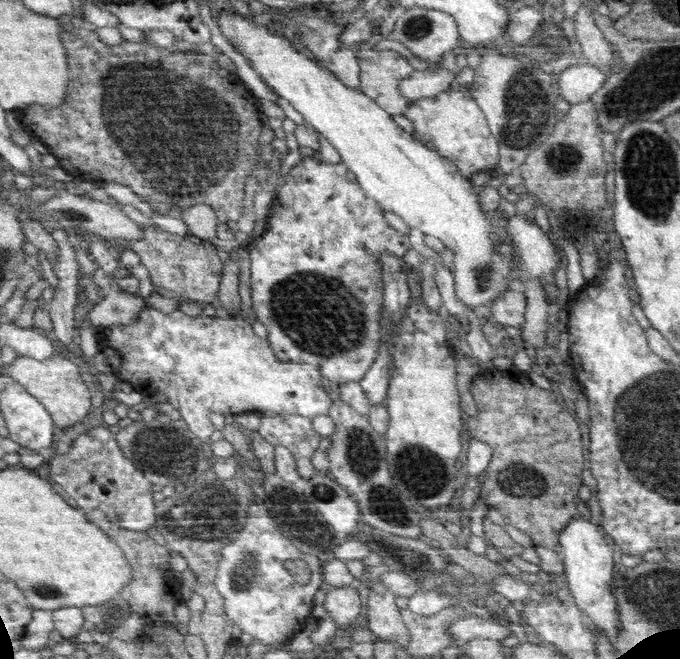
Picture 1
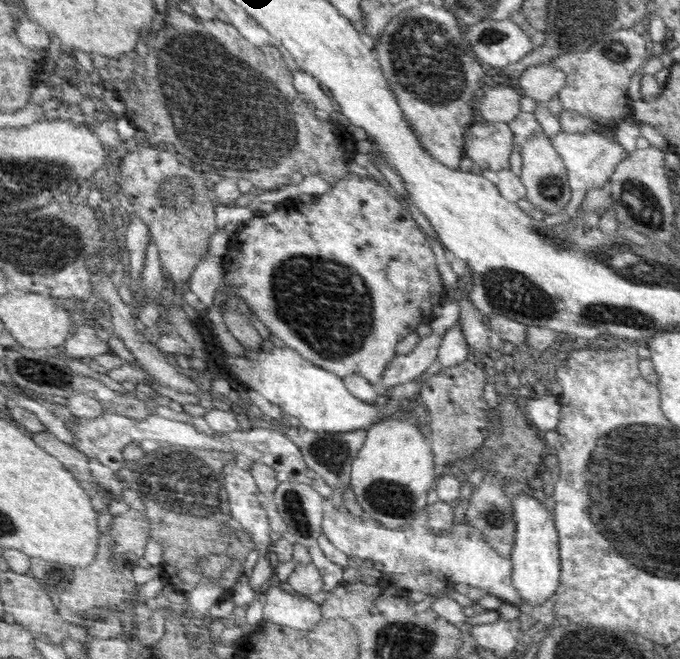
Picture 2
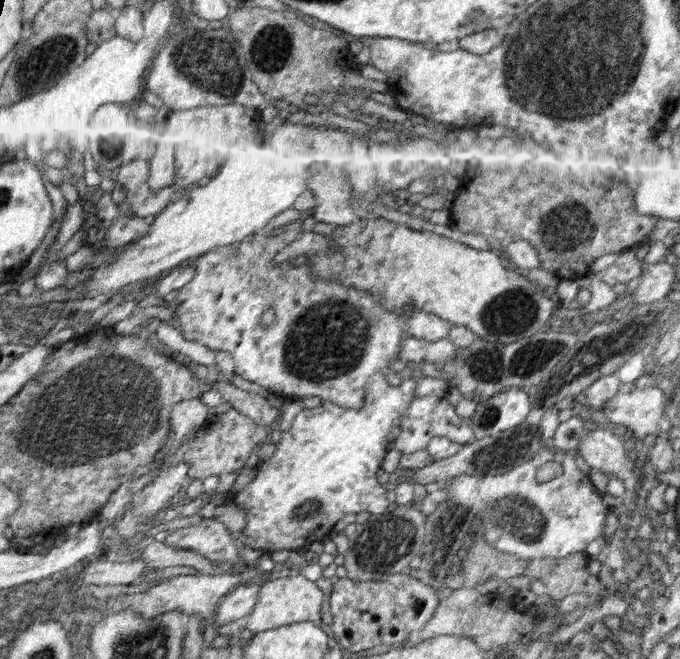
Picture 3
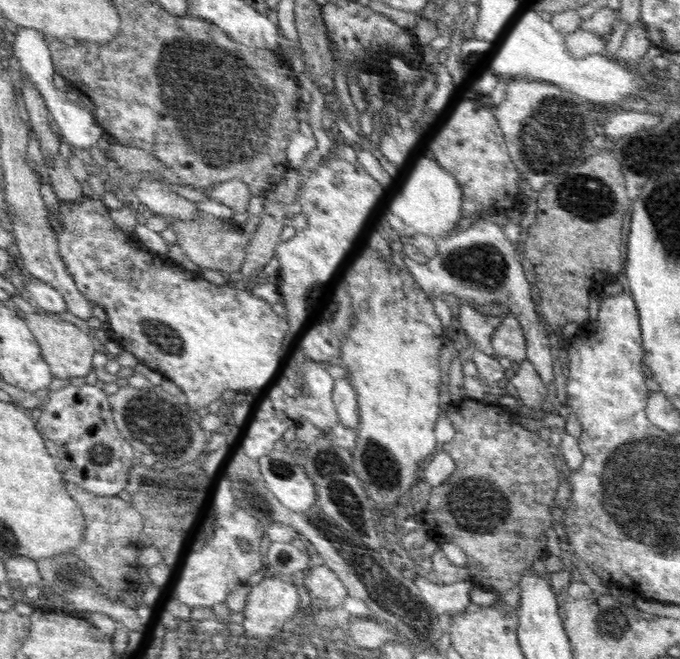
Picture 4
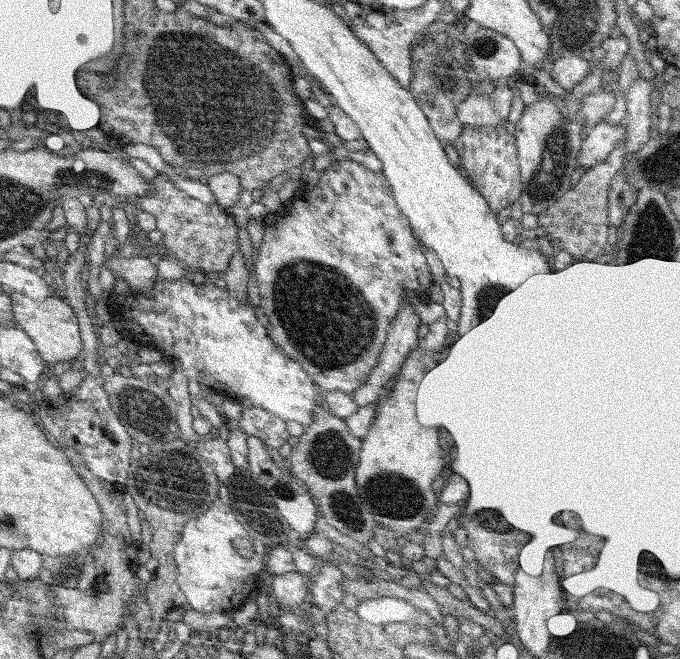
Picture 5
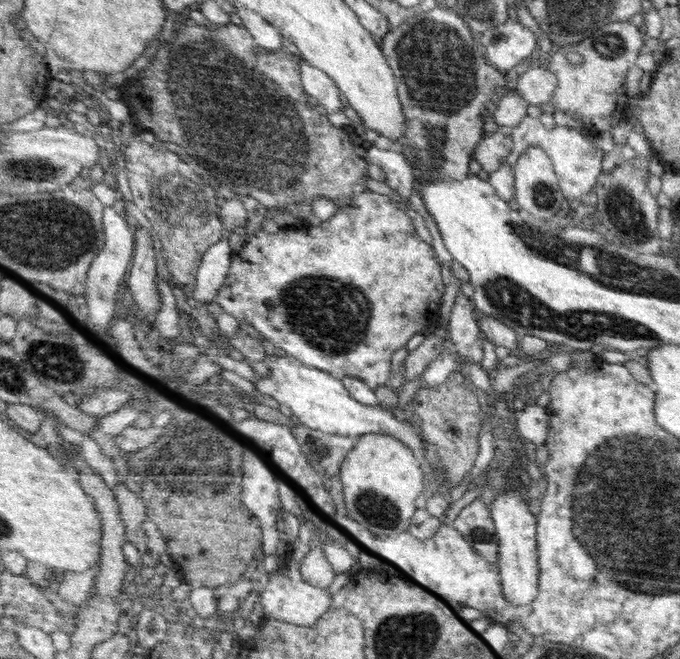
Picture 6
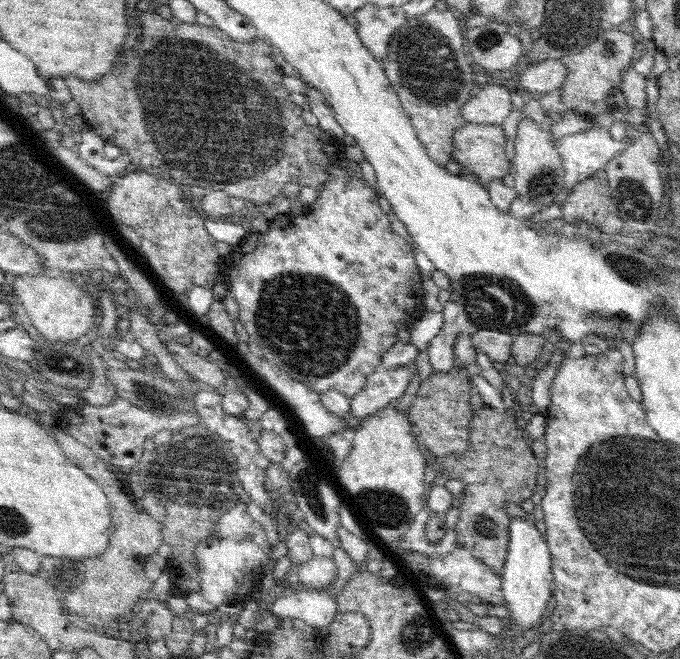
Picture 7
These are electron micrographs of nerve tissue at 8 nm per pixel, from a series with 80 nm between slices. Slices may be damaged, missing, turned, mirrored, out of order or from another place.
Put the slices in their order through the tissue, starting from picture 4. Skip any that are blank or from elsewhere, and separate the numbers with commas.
4, 3, 1, 5, 7, 2, 6

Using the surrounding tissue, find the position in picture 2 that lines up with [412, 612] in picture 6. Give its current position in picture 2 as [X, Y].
[413, 616]

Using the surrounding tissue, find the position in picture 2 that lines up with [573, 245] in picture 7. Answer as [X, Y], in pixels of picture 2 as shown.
[585, 246]

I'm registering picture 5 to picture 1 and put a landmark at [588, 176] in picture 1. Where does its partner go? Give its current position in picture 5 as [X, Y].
[592, 237]

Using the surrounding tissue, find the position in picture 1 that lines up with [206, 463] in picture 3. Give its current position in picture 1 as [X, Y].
[160, 258]

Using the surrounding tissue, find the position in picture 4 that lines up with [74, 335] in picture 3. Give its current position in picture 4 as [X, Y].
[294, 63]

